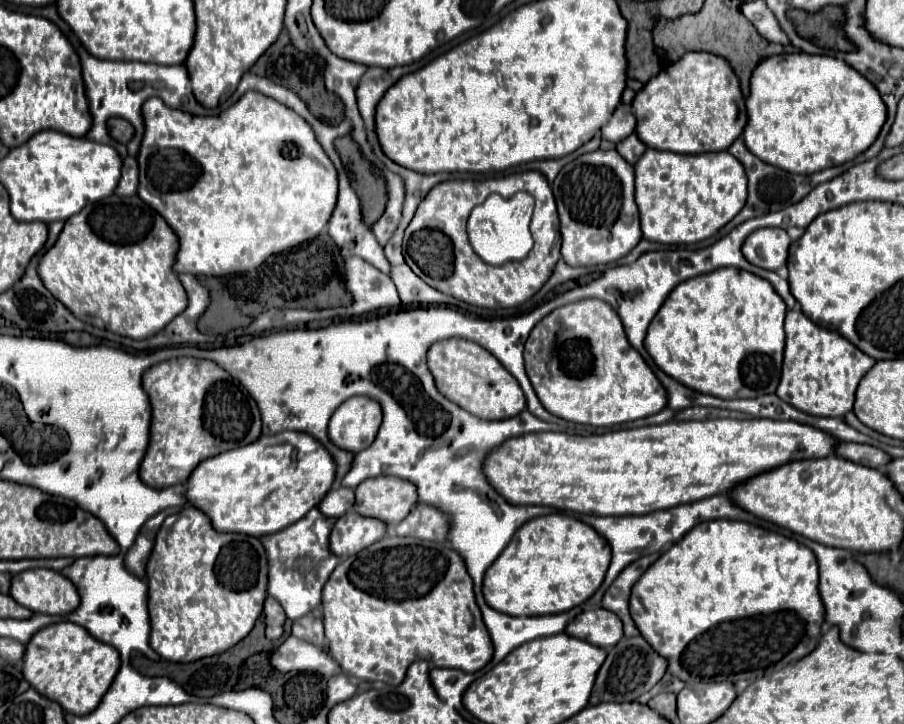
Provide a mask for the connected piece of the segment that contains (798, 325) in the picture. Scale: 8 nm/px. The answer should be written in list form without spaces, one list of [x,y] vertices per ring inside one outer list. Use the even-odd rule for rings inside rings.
[[[801,309],[787,311],[785,317],[785,359],[777,397],[803,413],[817,417],[843,417],[853,409],[855,389],[875,359],[859,351],[835,331],[815,325]]]

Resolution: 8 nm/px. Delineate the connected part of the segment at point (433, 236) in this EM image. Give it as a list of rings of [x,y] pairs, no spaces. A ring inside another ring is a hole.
[[[525,171],[507,177],[488,178],[483,180],[455,179],[435,185],[425,201],[417,207],[413,221],[405,229],[403,251],[413,257],[417,267],[421,269],[421,279],[433,289],[457,297],[475,307],[499,309],[499,307],[517,307],[529,301],[551,277],[555,263],[559,261],[557,251],[559,241],[559,215],[555,207],[553,193],[545,175],[537,171]],[[517,191],[527,191],[535,197],[535,213],[531,221],[531,233],[535,239],[533,249],[529,251],[525,261],[509,261],[507,265],[489,265],[485,263],[471,247],[467,239],[467,217],[471,209],[483,203],[491,193],[511,195]]]

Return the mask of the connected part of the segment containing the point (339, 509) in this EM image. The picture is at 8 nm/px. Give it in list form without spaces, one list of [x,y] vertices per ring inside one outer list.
[[[337,487],[331,489],[329,495],[325,495],[325,501],[321,501],[317,509],[325,513],[325,517],[341,517],[345,511],[353,507],[353,503],[355,503],[355,491],[347,487]]]

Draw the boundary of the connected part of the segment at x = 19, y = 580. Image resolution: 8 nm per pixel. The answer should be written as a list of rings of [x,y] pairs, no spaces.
[[[27,569],[13,575],[9,595],[33,613],[67,615],[79,605],[75,585],[51,569]]]

